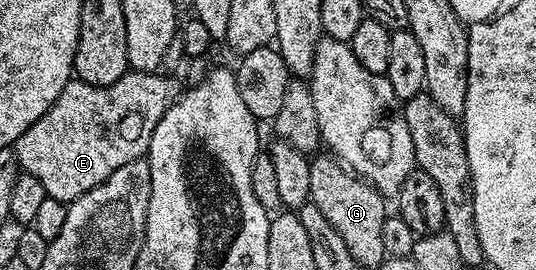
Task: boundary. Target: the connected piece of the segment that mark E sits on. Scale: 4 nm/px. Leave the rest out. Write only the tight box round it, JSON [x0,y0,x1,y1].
[16,71,182,203]

